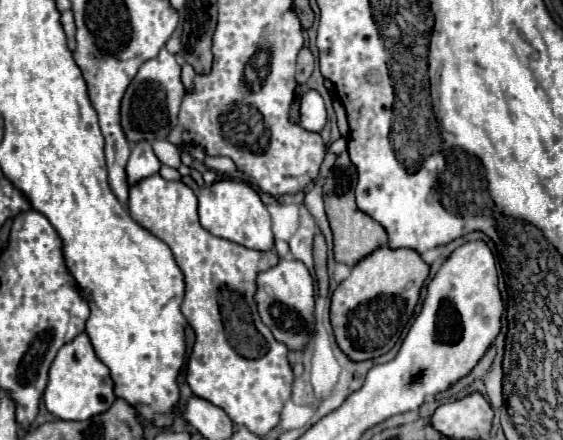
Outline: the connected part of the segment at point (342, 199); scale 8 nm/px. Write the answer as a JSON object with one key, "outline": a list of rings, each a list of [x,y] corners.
{"outline":[[[338,155],[336,165],[338,165],[336,169],[342,169],[342,171],[336,171],[336,175],[330,175],[326,179],[324,205],[326,205],[326,215],[334,233],[334,259],[338,263],[346,263],[348,267],[354,267],[366,255],[386,245],[386,231],[382,229],[380,223],[376,223],[372,217],[368,217],[356,207],[356,201],[354,201],[356,177],[354,177],[354,171],[350,171],[352,167],[344,167],[344,165],[350,165],[348,155]]]}

